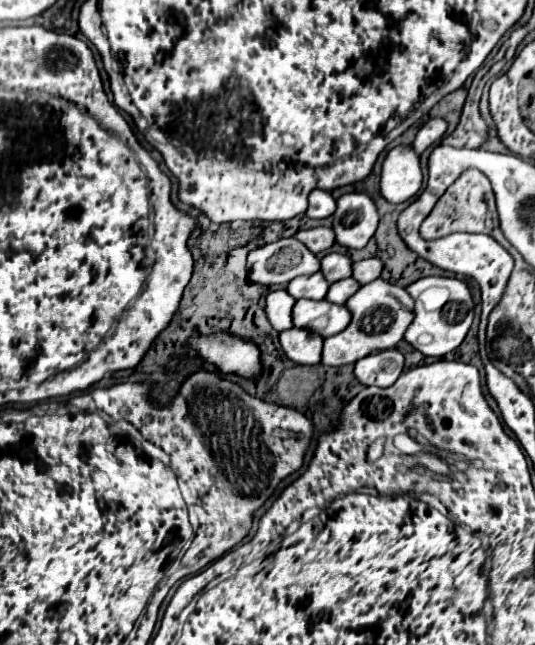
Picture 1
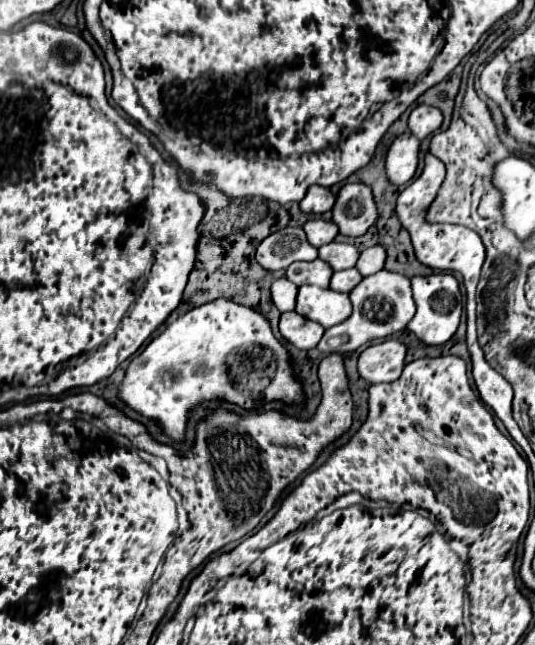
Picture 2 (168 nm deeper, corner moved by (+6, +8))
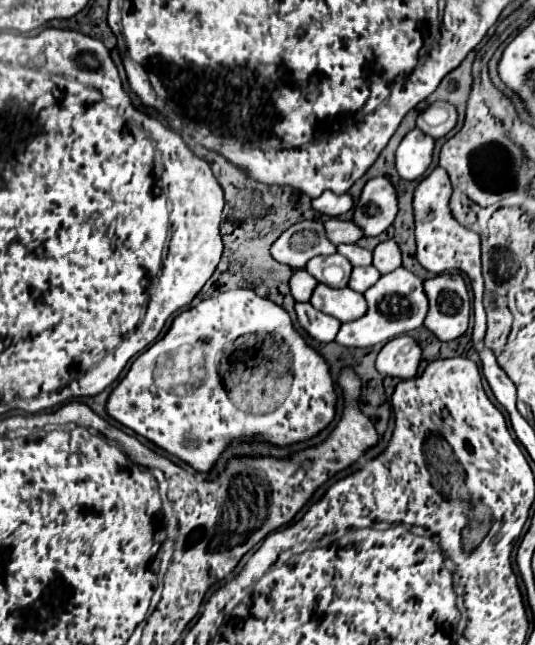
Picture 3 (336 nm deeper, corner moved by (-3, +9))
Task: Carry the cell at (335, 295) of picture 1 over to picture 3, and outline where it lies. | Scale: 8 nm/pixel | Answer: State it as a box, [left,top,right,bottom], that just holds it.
[349,265,381,293]

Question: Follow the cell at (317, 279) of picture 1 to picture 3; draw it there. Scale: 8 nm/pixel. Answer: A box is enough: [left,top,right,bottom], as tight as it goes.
[305,253,351,287]

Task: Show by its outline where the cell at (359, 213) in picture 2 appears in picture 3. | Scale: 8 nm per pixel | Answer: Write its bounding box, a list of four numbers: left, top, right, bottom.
[353,177,397,237]

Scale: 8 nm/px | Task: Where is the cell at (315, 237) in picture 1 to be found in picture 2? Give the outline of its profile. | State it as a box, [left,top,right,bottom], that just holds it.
[304,218,338,248]

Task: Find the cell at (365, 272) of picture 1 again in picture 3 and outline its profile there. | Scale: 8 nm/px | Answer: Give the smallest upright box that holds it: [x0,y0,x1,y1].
[373,239,401,273]

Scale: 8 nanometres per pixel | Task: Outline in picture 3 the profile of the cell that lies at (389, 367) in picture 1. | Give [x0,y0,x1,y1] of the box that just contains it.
[375,335,421,379]

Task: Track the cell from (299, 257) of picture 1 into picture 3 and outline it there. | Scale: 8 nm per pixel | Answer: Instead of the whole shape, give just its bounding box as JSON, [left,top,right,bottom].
[271,221,337,269]

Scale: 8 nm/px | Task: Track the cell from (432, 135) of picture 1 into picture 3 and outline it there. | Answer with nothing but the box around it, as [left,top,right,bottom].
[417,101,457,139]

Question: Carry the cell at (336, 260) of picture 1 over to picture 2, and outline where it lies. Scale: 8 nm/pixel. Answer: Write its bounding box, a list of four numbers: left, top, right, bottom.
[318,242,360,270]

